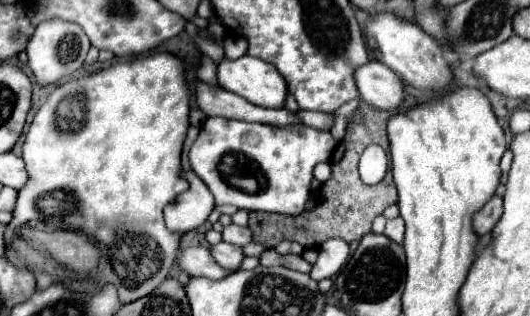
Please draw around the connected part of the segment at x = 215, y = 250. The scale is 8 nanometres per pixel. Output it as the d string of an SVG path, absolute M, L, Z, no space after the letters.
M217 243L211 247L211 255L215 257L215 261L223 267L223 269L239 269L243 259L245 259L245 253L241 247L237 245L231 245L231 243Z

